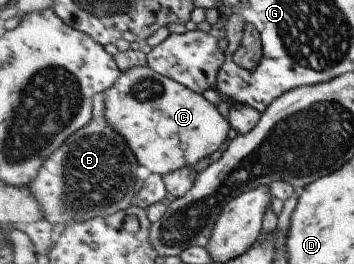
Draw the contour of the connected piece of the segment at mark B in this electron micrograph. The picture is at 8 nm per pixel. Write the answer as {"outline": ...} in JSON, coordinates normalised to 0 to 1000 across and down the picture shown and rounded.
{"outline":[[[274,352],[266,390],[263,458],[218,496],[189,549],[161,564],[79,705],[124,795],[124,830],[153,860],[316,818],[381,777],[395,614],[362,534],[308,473],[297,436],[297,352]]]}

